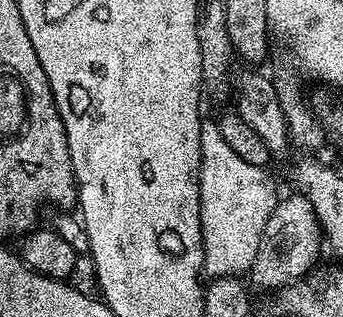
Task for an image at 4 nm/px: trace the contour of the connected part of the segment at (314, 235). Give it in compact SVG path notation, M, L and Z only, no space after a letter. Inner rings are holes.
M304 194L296 195L289 196L286 200L285 197L278 199L271 218L267 218L267 226L263 230L263 238L259 238L259 251L255 253L251 277L253 276L254 282L261 288L280 290L294 281L302 279L310 271L308 268L316 262L317 255L321 252L321 244L323 248L321 223L317 221L317 214L311 206L309 197Z

